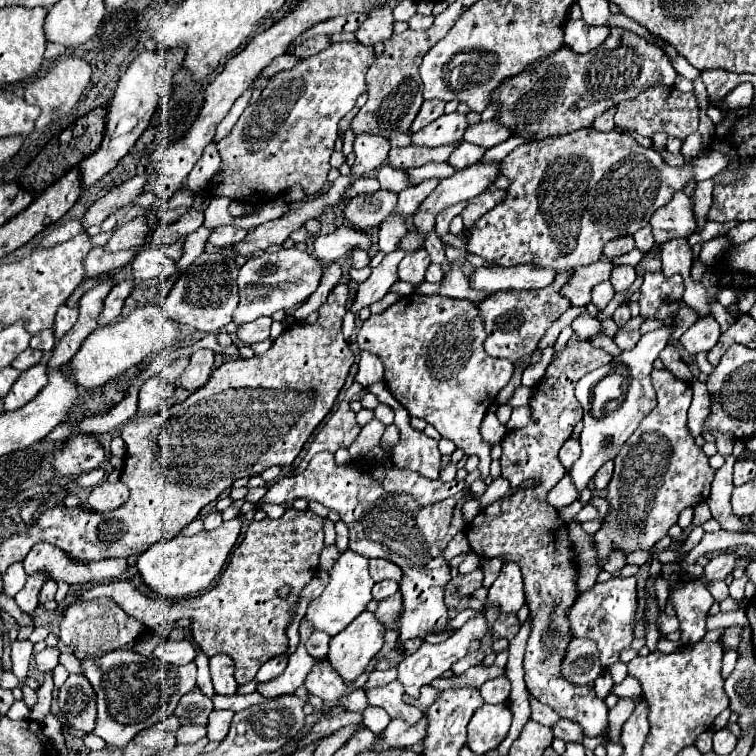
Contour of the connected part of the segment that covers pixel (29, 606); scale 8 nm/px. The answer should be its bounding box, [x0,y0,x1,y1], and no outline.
[15,577,45,615]

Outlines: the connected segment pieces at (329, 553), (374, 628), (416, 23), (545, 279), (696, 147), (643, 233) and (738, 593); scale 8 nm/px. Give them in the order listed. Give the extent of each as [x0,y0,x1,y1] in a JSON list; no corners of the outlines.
[[319,545,339,571],[329,611,385,685],[409,15,433,29],[471,265,557,291],[681,131,701,157],[633,225,655,251],[729,571,749,601]]

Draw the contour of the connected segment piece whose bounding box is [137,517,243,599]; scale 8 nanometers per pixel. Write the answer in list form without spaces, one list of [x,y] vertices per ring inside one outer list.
[[[241,517],[223,521],[221,527],[213,529],[213,531],[201,531],[193,537],[185,537],[185,535],[177,535],[173,539],[161,541],[153,547],[149,547],[143,555],[139,555],[137,561],[137,569],[143,577],[143,581],[171,597],[171,599],[181,599],[181,597],[189,597],[189,595],[197,595],[199,591],[207,589],[211,585],[211,581],[219,575],[229,551],[233,549],[239,533],[241,533]]]

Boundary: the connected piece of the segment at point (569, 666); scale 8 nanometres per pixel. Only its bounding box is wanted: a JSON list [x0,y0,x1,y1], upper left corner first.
[561,637,603,685]

